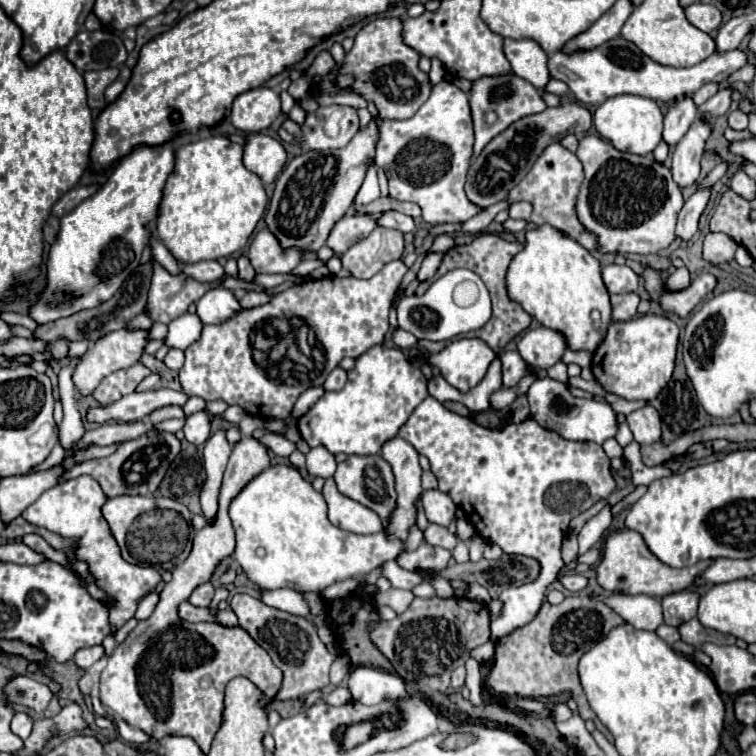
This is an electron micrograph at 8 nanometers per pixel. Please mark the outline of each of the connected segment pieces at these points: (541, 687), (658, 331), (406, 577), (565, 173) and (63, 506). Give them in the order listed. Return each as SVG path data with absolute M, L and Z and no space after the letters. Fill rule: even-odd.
M581 593L581 595L571 595L571 597L565 597L565 601L563 603L559 603L559 605L549 605L547 601L541 605L541 609L539 609L539 613L535 615L535 619L531 621L531 623L527 623L525 627L519 627L519 629L515 629L515 631L511 631L509 635L505 635L505 637L501 637L501 639L497 639L497 643L495 643L495 665L493 665L493 669L491 669L491 673L489 673L489 677L487 677L487 685L495 691L495 693L503 693L503 695L507 695L507 697L531 697L531 699L537 699L537 697L549 697L549 695L557 695L557 693L561 693L561 691L569 691L571 695L573 695L573 699L577 701L577 709L579 709L579 715L581 715L581 719L591 719L593 723L595 723L595 727L609 739L609 741L613 741L611 739L611 735L609 735L609 731L605 729L605 725L597 719L597 715L591 711L591 707L589 707L589 703L587 703L587 699L585 699L585 693L583 693L583 689L581 689L581 683L579 683L579 673L577 673L577 663L579 663L579 659L581 659L581 655L585 655L597 641L601 641L613 627L619 627L619 625L623 625L625 621L611 609L611 607L607 607L605 603L601 603L601 601L595 601L595 599L591 599L589 595L585 595L585 593Z
M641 315L631 321L613 321L603 337L601 345L593 353L593 375L597 383L621 399L655 399L669 383L677 353L679 327L663 315Z
M387 561L383 565L383 575L391 581L393 587L397 589L413 589L419 583L429 583L429 579L425 579L421 573L413 573L407 571L403 567L399 567L395 561Z
M553 143L539 155L539 159L531 167L531 171L525 175L525 179L507 193L507 201L509 203L529 201L533 207L533 213L529 217L531 223L535 223L535 225L549 223L549 225L557 227L559 231L567 233L569 237L573 237L575 241L579 241L585 249L597 251L597 235L591 233L579 221L579 217L575 213L577 193L579 193L579 187L583 183L583 177L585 177L585 171L583 171L583 165L577 159L577 155L571 153L569 149L565 149L561 143Z
M81 475L77 479L69 479L67 483L61 483L45 491L35 503L31 503L23 511L23 519L27 519L33 525L45 527L65 539L77 539L79 545L77 549L73 549L75 559L87 563L89 575L93 577L95 585L113 599L113 603L107 603L107 601L101 601L101 603L109 609L109 619L115 633L127 619L135 615L139 599L157 587L157 583L161 581L161 573L154 566L133 565L121 557L121 549L105 517L101 515L101 507L105 501L107 497L101 491L99 483L89 475Z

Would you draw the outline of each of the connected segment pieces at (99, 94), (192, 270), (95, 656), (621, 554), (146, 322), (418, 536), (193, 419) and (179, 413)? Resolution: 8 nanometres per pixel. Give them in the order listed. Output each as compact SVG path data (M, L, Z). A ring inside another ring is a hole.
M103 69L103 71L85 71L85 87L87 87L87 103L91 109L103 109L105 107L105 89L117 79L117 69Z
M199 261L193 265L181 265L181 269L185 275L189 275L201 283L215 283L225 275L223 267L217 261Z
M95 645L95 647L85 647L85 649L79 649L75 653L75 663L81 667L81 669L89 669L95 661L99 661L103 657L105 649L103 645Z
M623 529L623 531L613 531L603 547L603 557L597 565L597 581L605 591L611 593L623 593L623 595L651 595L651 597L665 597L669 593L683 591L695 583L695 579L711 565L713 561L699 561L691 567L681 567L673 569L665 563L661 563L645 545L641 533Z
M137 315L137 317L133 317L133 319L125 325L125 329L127 329L127 331L137 331L137 329L147 331L151 325L153 325L153 321L151 321L147 315Z
M415 525L413 527L413 531L409 533L409 539L407 539L407 543L405 543L405 549L403 551L415 551L419 545L421 545L421 541L423 541L423 533L419 531L419 527Z
M199 411L199 413L189 415L187 421L185 421L185 427L183 427L183 433L185 433L185 439L189 443L203 445L211 435L211 425L209 425L207 411Z
M161 407L161 409L157 409L149 415L149 421L159 423L159 421L165 421L165 419L175 419L175 417L185 417L181 407Z

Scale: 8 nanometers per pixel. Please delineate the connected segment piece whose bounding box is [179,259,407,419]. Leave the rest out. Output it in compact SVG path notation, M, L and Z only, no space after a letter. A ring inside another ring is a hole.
M399 259L389 261L379 273L375 273L371 279L355 279L355 277L323 277L323 279L309 279L301 285L295 285L279 295L275 295L269 303L243 309L237 317L219 323L219 325L205 325L201 339L185 349L185 365L179 369L179 381L187 395L197 395L205 401L223 399L229 405L239 405L249 415L261 415L261 417L273 417L273 419L287 419L291 415L291 409L297 401L297 397L309 389L319 387L327 379L327 375L339 365L343 357L359 357L365 351L369 351L373 345L379 345L389 331L389 307L393 301L395 291L401 285L403 275L407 273L407 265ZM267 319L301 319L311 329L311 341L305 339L303 347L295 347L295 353L291 347L277 351L277 357L271 355L273 347L267 349L255 349L251 345L251 335L257 327L257 323L263 323Z

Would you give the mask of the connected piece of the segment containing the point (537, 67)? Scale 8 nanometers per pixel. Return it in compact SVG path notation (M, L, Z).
M505 39L505 55L515 75L523 77L537 89L543 89L549 81L547 61L549 55L533 39Z

